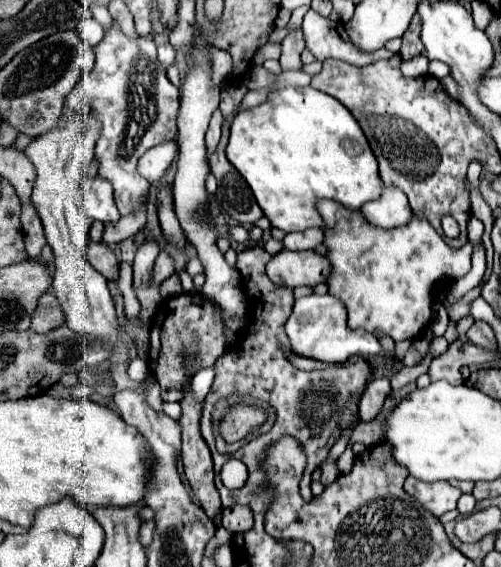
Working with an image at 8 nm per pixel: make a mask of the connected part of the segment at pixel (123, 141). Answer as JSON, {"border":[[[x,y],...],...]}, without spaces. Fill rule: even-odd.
{"border":[[[114,21],[112,27],[104,31],[104,39],[94,51],[94,69],[86,73],[66,97],[66,109],[86,115],[88,105],[94,107],[102,121],[102,135],[94,153],[100,161],[98,175],[114,185],[120,215],[130,215],[140,211],[150,189],[150,181],[138,173],[138,159],[158,143],[176,137],[178,87],[168,81],[166,69],[156,57],[156,43],[150,35],[130,39]]]}

